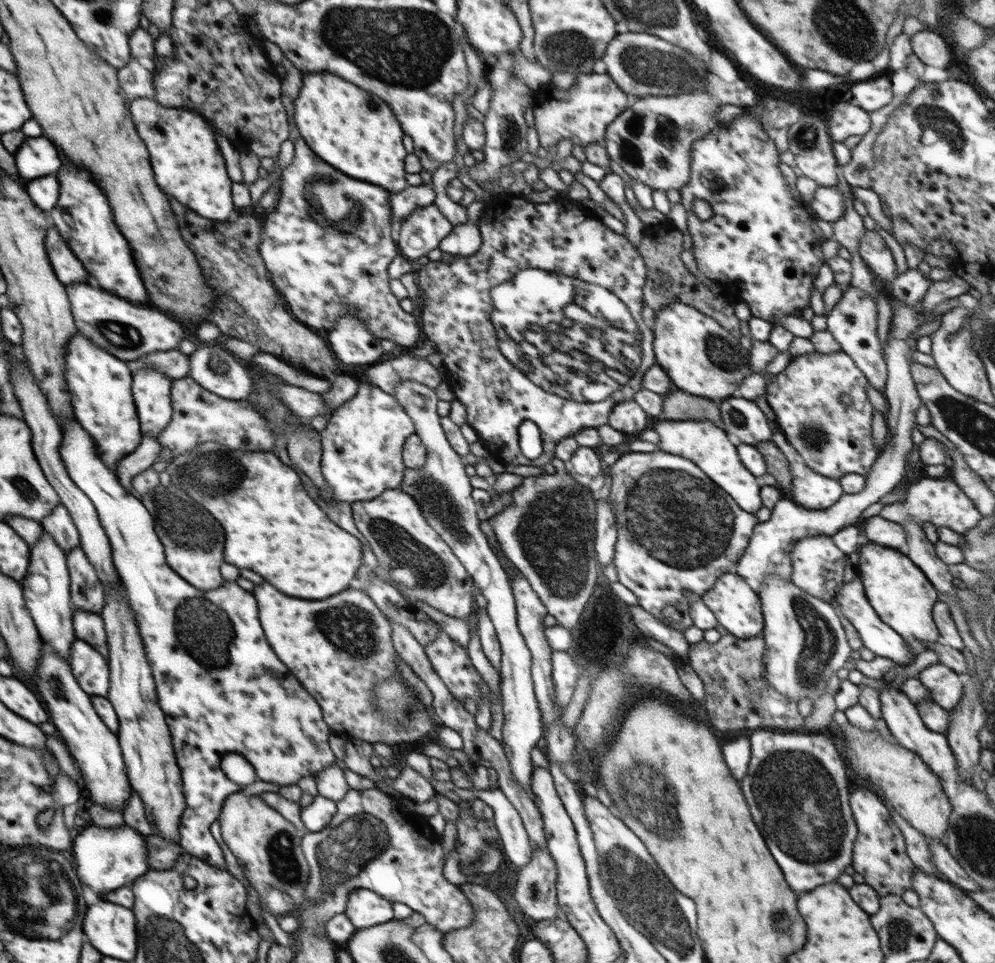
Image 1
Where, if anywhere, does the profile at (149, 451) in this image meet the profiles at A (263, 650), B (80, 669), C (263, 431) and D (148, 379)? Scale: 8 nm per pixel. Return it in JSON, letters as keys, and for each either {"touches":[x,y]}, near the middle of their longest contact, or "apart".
{"A":{"touches":[121,484]},"B":"apart","C":{"touches":[158,443]},"D":{"touches":[148,436]}}

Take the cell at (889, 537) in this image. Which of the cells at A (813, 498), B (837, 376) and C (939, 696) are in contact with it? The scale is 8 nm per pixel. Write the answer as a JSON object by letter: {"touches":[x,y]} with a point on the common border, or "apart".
{"A":"apart","B":"apart","C":"apart"}

